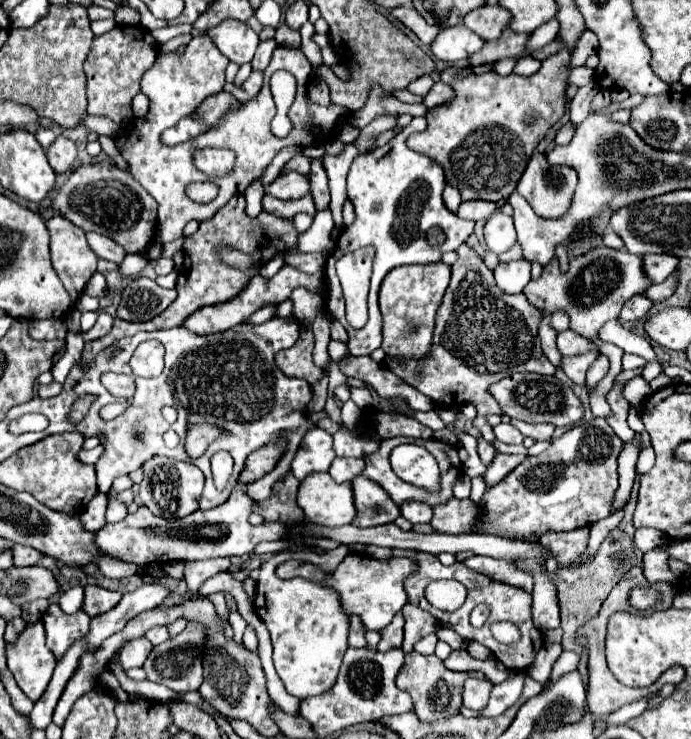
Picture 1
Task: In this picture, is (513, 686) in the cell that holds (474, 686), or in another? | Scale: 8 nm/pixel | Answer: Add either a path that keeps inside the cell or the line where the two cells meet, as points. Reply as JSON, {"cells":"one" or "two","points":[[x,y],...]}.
{"cells":"two","points":[[465,704],[466,707],[471,710],[484,710],[489,703],[491,691],[493,687],[496,685]]}

